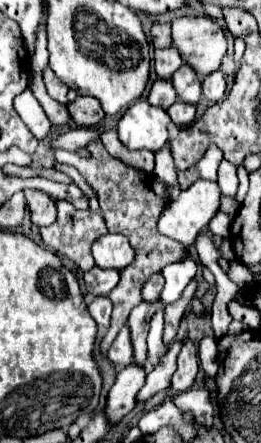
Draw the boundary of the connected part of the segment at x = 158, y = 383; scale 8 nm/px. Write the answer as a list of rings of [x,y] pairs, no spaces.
[[[173,342],[167,350],[167,354],[159,360],[159,364],[147,374],[147,380],[145,380],[145,386],[141,388],[141,392],[137,394],[139,400],[147,400],[151,396],[155,396],[157,392],[169,388],[171,384],[171,376],[177,368],[177,354],[181,350],[181,342]]]

